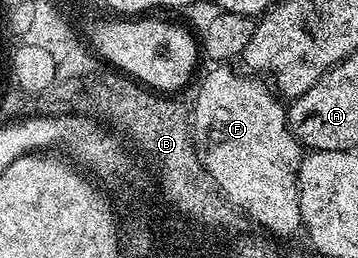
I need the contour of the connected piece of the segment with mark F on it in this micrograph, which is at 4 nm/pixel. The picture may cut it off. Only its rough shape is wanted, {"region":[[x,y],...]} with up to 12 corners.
{"region":[[226,63],[193,94],[198,153],[267,234],[302,229],[287,106]]}

